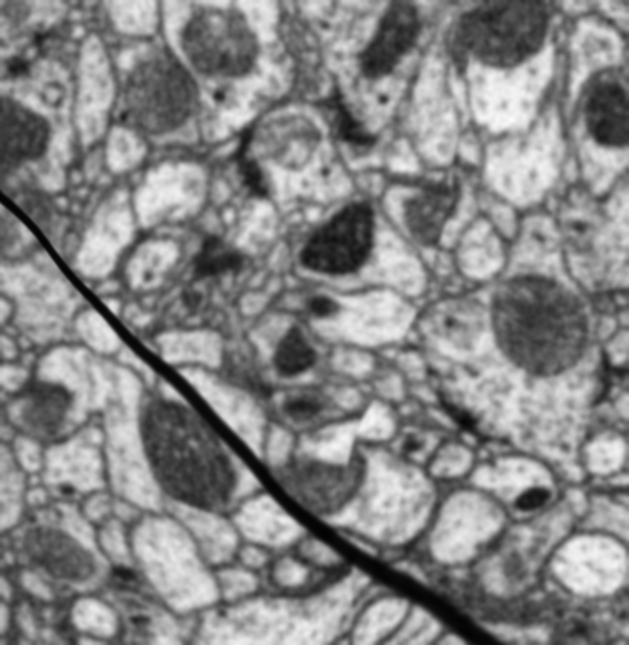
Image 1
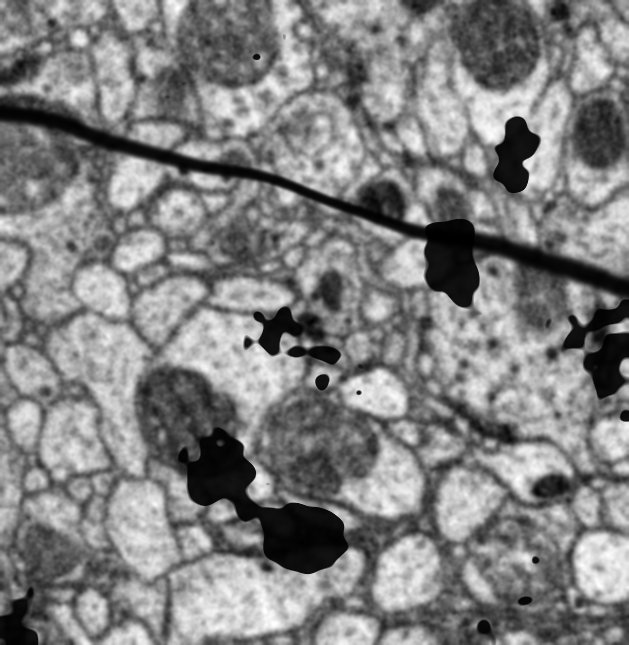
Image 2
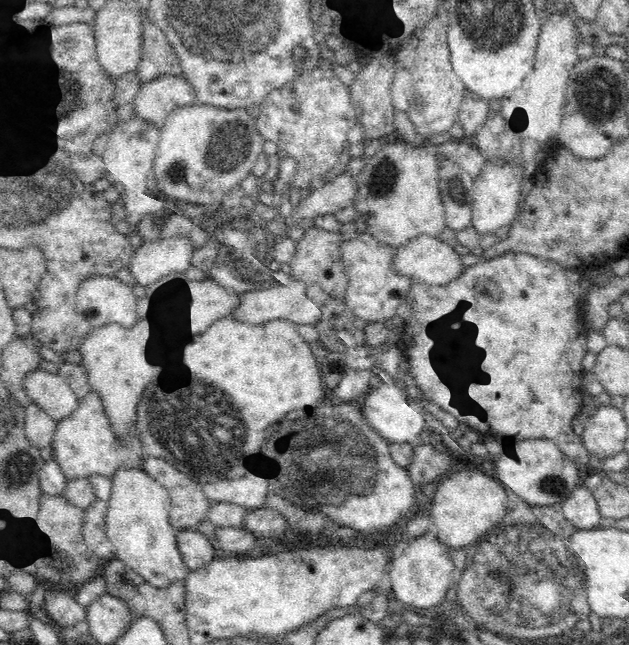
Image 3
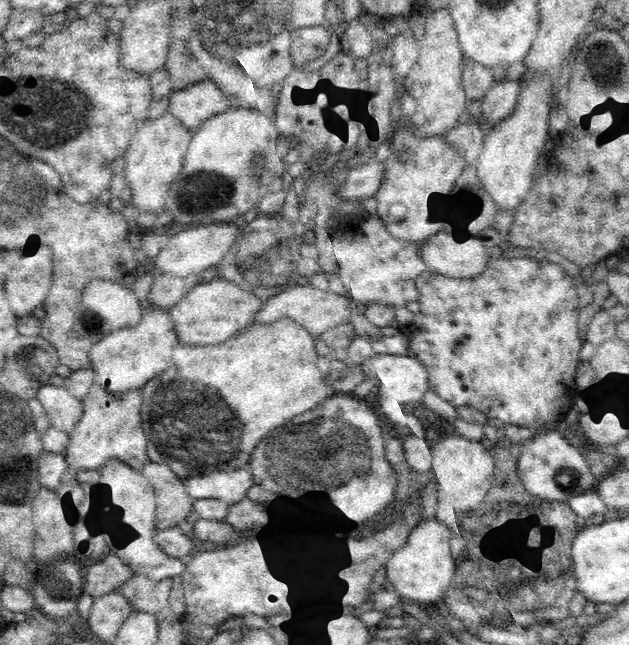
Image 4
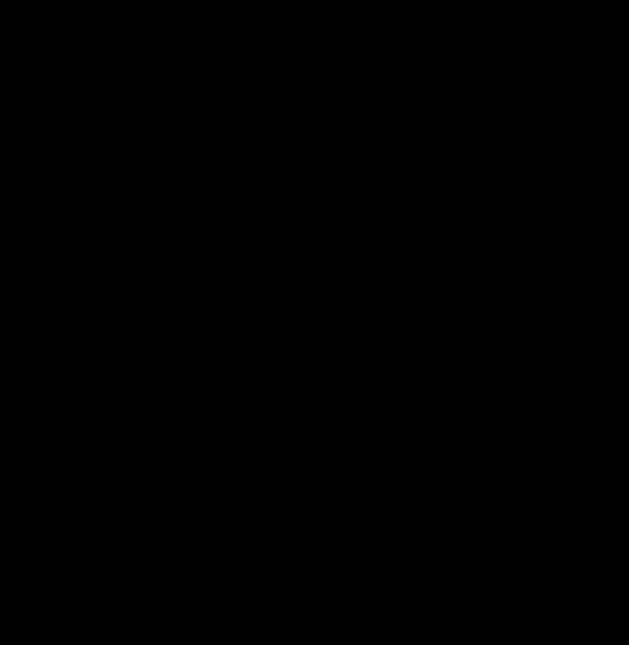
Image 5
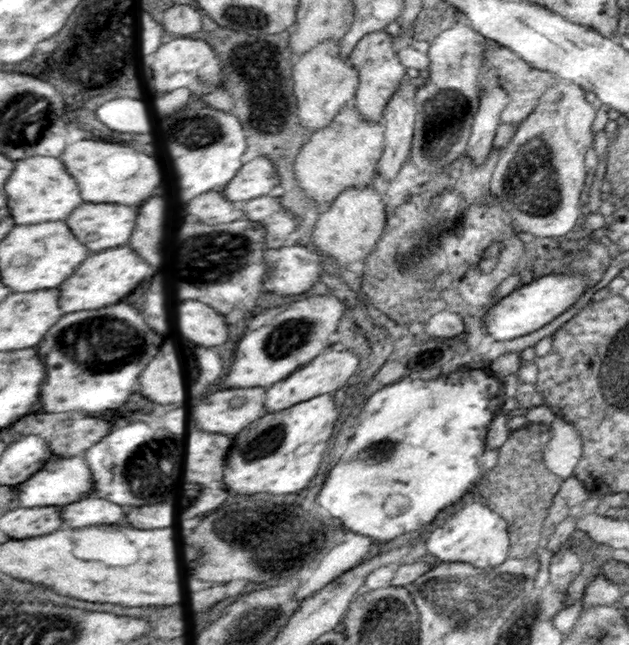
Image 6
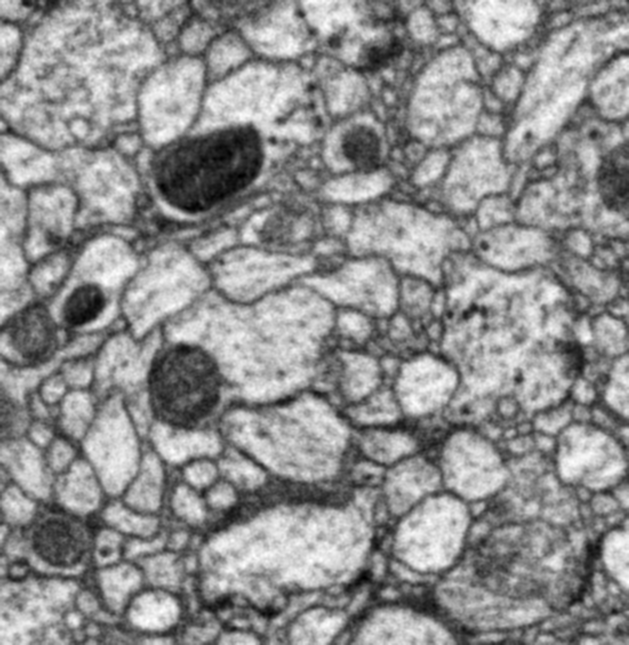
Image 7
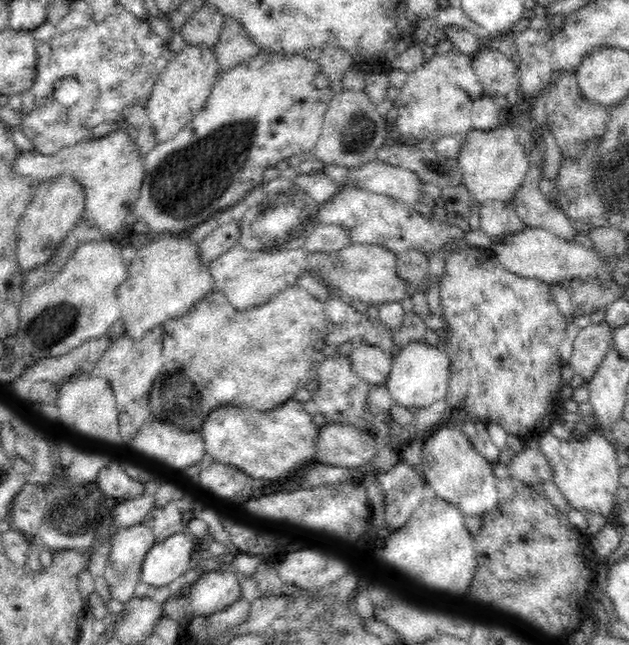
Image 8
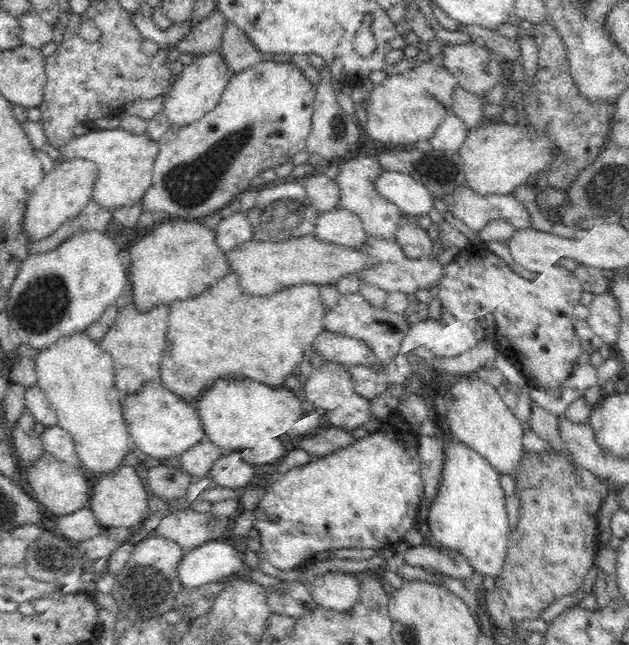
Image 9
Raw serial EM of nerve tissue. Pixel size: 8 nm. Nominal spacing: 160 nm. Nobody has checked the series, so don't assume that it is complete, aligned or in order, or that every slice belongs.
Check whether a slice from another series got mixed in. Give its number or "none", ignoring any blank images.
6

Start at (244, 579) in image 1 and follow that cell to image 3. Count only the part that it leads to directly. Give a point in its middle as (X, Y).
(197, 551)

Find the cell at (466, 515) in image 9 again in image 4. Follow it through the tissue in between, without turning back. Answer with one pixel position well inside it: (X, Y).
(422, 570)

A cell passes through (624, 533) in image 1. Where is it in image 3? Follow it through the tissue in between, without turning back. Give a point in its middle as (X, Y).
(615, 501)

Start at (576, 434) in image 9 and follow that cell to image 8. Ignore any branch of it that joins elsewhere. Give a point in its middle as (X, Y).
(531, 466)

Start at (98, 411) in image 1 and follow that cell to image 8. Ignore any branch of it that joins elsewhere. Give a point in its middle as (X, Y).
(166, 278)

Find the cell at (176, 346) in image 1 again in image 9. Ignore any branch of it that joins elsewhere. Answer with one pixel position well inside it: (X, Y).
(394, 273)

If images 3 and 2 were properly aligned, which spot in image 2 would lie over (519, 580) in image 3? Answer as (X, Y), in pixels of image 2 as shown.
(513, 562)

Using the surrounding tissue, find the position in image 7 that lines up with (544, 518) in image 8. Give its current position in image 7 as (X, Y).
(553, 483)

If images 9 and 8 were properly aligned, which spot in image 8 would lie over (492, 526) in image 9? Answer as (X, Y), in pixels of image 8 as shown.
(466, 554)

